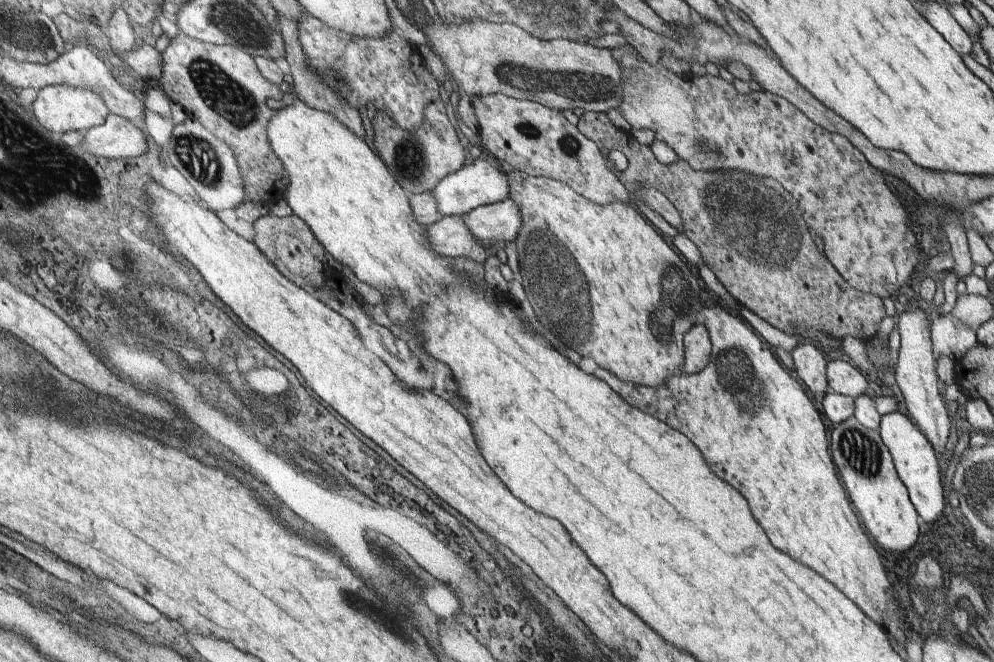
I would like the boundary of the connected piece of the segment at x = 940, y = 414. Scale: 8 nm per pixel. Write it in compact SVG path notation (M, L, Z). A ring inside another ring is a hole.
M912 302L902 309L898 328L901 334L898 362L895 364L895 379L898 388L904 396L910 418L914 424L926 435L926 438L935 446L937 454L943 452L950 434L949 414L942 400L941 383L936 370L936 361L932 353L932 340L930 339L931 320L923 310L923 305Z

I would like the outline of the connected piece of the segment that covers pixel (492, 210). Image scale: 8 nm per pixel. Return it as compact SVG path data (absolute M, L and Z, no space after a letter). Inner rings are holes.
M508 198L468 211L464 220L483 246L490 247L498 240L506 243L515 240L523 223L523 213L515 200Z

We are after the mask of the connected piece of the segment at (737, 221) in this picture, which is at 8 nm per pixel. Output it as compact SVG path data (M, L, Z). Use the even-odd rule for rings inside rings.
M584 111L584 113L578 117L577 127L584 133L584 136L587 136L590 140L592 140L598 146L600 153L604 156L604 160L606 160L606 166L616 174L616 177L624 184L624 187L628 190L630 194L639 191L642 187L651 187L652 189L656 189L660 191L662 194L668 197L668 200L672 201L672 204L681 212L681 216L683 218L683 230L688 239L690 239L701 252L703 258L703 264L708 266L712 272L716 275L716 278L719 278L719 281L725 286L726 290L735 298L735 300L744 307L750 309L754 314L760 316L769 322L772 326L775 326L778 330L781 330L783 333L792 335L794 334L796 328L798 328L800 323L804 323L806 326L811 327L811 316L810 312L814 310L814 314L816 314L815 318L817 319L815 324L819 329L822 329L824 333L828 333L833 337L838 338L838 341L842 340L846 335L855 336L858 340L863 342L868 342L868 340L872 339L879 332L879 324L881 320L886 316L886 311L884 310L884 304L882 303L882 299L879 296L876 296L872 293L865 293L862 291L857 291L855 288L852 288L850 284L848 284L842 275L834 268L834 265L830 262L830 259L825 255L825 253L820 252L816 247L816 243L814 243L814 238L812 238L812 230L806 224L803 212L800 211L799 204L797 200L780 184L780 181L773 179L772 177L766 177L764 175L757 175L748 171L743 171L740 169L717 169L716 172L700 172L697 171L696 168L692 168L692 165L685 160L678 159L675 163L671 165L665 165L663 162L658 162L655 157L655 153L652 152L652 149L649 146L644 146L640 144L639 141L635 139L630 132L623 131L619 129L610 119L610 117L606 113L594 113L593 111ZM612 150L620 150L624 156L626 156L628 162L630 162L630 172L628 172L628 178L624 176L625 172L617 170L614 168L613 164L609 161L608 157ZM804 278L810 278L812 282L812 296L820 296L820 300L812 300L812 304L804 304L804 299L807 298L806 290L802 290L800 286L802 284L798 284L800 280Z

